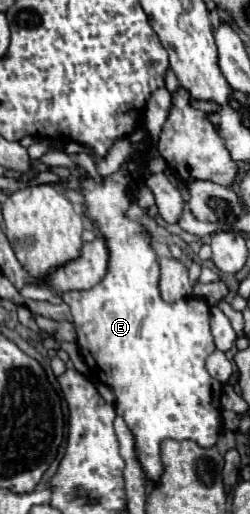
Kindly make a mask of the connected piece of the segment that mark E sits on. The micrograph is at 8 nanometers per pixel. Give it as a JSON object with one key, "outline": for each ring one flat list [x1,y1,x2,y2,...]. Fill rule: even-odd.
{"outline":[[136,143,134,161,128,161,116,171,114,175,104,179,104,185,98,185,94,179,82,181,82,193,86,199,88,213,94,221,94,225,104,233,106,245,110,251,110,263,108,263,108,275,94,285,88,291,68,291,62,297,72,309,72,323,78,333,78,347,80,353,90,369,90,373,110,385,116,395,116,413,124,417,128,429,134,435,136,441,136,459,140,461,140,467,144,471,146,485,156,487,162,473,164,463,160,457,160,443,164,439,176,439,176,441,196,441,202,447,216,445,220,433,222,433,222,419,220,419,220,395,222,395,222,383,212,379,210,373,204,367,206,357,216,349,214,339,210,333,210,315,208,305,202,299,192,301,176,301,176,303,164,303,158,293,158,259,150,245,150,235,136,223,126,217,126,209,132,203,130,193,136,189,138,181,130,177,142,161,138,161,146,153,146,143]]}

